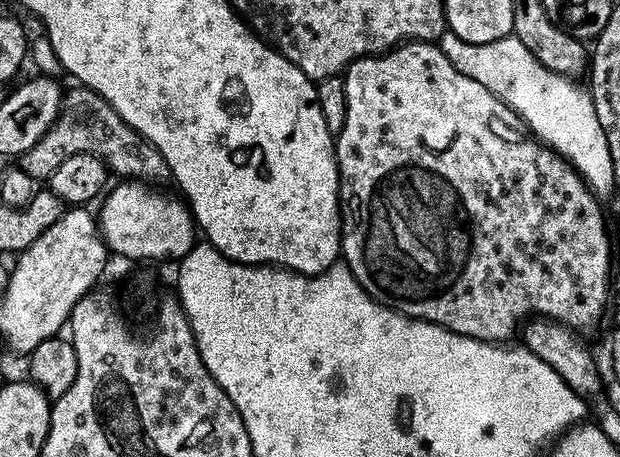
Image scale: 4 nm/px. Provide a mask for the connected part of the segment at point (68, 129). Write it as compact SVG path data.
M72 87L63 94L60 113L56 117L56 122L46 131L30 151L20 154L18 165L24 169L33 179L46 179L54 171L58 171L58 166L70 155L79 153L91 153L99 150L100 141L108 137L108 149L116 158L110 161L111 168L124 169L128 165L128 157L124 152L128 149L128 144L134 141L134 134L124 120L112 110L112 105L102 99L93 89L83 87Z

